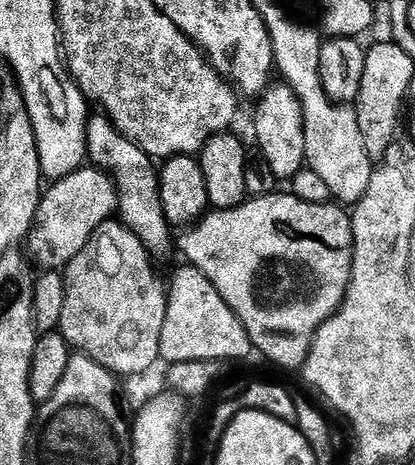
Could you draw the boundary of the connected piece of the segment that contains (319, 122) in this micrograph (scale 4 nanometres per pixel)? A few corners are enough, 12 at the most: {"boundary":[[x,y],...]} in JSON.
{"boundary":[[312,26],[272,38],[302,106],[307,167],[341,205],[370,188],[374,162],[355,107],[335,104]]}

